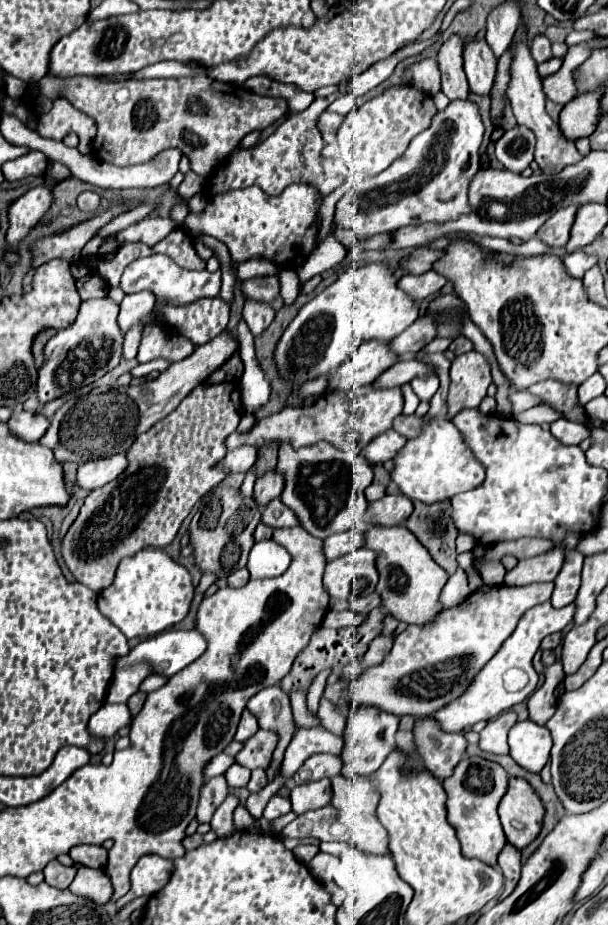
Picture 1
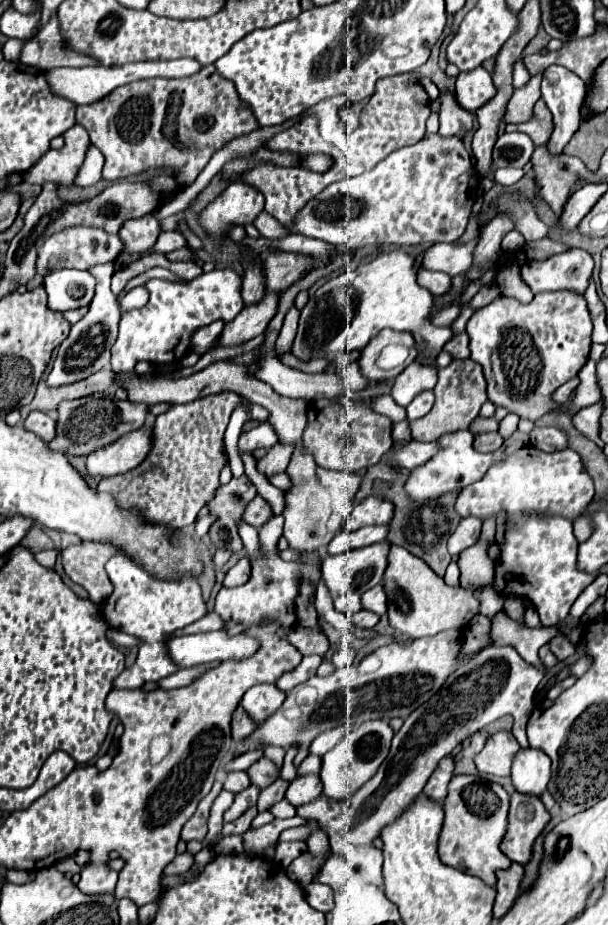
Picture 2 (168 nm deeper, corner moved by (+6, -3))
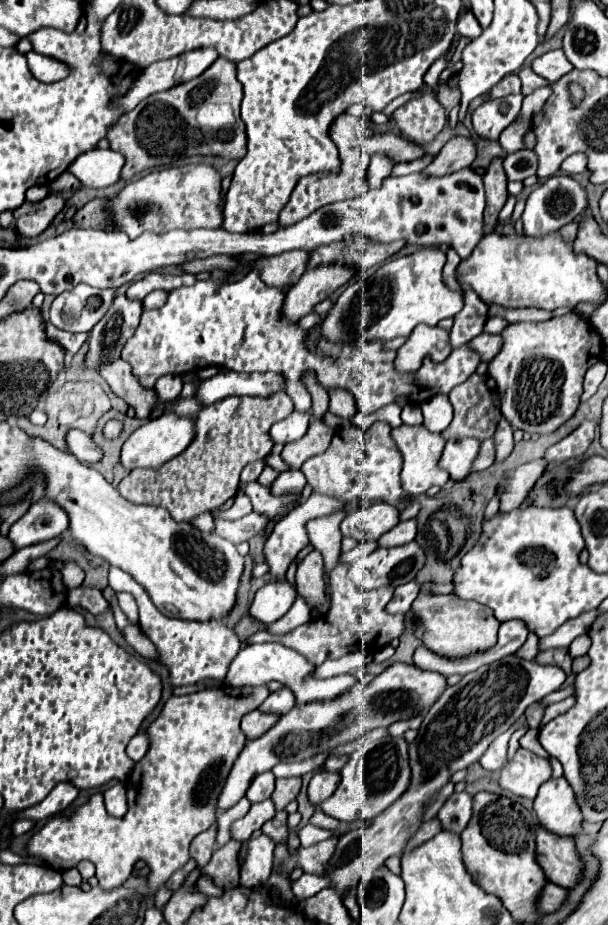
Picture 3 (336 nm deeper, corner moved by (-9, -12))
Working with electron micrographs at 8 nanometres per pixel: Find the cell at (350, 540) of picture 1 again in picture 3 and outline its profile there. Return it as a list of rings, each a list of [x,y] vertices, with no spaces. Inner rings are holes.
[[[416,518],[406,520],[406,522],[398,522],[390,532],[386,532],[378,544],[380,546],[398,546],[398,544],[408,544],[412,542],[416,536]]]

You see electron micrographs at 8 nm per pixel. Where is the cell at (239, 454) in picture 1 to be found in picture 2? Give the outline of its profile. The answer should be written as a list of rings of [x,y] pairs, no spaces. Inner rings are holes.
[[[261,423],[259,427],[253,427],[239,437],[239,451],[241,453],[253,453],[255,449],[271,449],[277,443],[277,435],[269,423]]]

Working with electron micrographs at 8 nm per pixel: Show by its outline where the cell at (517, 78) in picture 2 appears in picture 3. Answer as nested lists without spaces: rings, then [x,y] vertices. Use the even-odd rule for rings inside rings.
[[[522,93],[510,94],[498,100],[488,100],[480,108],[476,108],[476,112],[472,114],[472,126],[476,136],[484,140],[498,140],[504,126],[508,126],[518,116],[524,97]]]

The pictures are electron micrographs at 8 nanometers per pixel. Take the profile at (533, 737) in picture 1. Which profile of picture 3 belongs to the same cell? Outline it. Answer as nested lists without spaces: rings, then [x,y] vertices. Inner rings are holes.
[[[552,778],[540,786],[534,800],[534,812],[538,822],[556,836],[576,838],[582,834],[582,812],[576,804],[576,796],[566,778]]]

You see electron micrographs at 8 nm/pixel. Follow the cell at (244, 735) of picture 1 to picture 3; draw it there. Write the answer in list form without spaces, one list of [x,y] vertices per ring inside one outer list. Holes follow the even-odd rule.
[[[252,710],[242,718],[242,732],[246,734],[248,740],[262,736],[264,732],[268,732],[268,728],[272,728],[272,724],[276,724],[280,716],[276,714],[266,714],[260,710]]]

